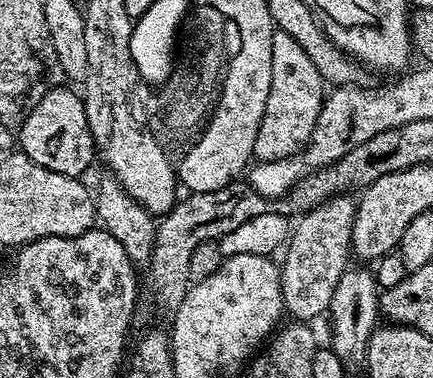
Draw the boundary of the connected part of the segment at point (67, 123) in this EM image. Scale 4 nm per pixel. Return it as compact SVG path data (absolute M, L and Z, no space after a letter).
M58 87L47 91L43 95L43 99L39 99L39 103L35 103L35 107L20 127L19 149L35 163L39 163L39 167L47 167L47 171L55 171L59 175L67 175L68 177L81 177L88 171L93 157L95 161L95 146L87 123L87 111L82 94L78 90L76 93L73 89L65 88Z

